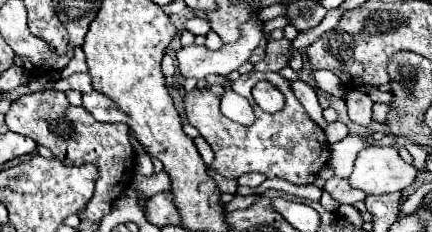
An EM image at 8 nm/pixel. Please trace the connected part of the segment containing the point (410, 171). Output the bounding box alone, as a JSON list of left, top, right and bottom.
[348,145,416,193]

